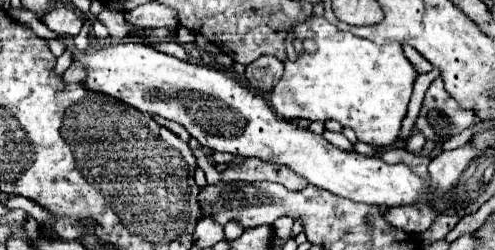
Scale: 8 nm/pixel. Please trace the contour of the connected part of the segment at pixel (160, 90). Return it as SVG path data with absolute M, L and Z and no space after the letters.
M65 38L61 42L75 56L75 62L85 64L85 84L89 90L113 96L143 114L157 114L167 120L175 120L185 126L185 130L205 148L289 166L309 184L325 188L353 202L377 206L383 204L391 208L413 204L419 198L431 202L433 198L431 186L413 174L409 166L387 164L379 156L363 156L333 146L323 136L317 136L311 130L277 116L261 94L253 94L249 88L243 88L217 68L183 62L179 58L161 54L143 42L115 44L101 50L89 48L87 52L79 52L73 44L73 38Z

